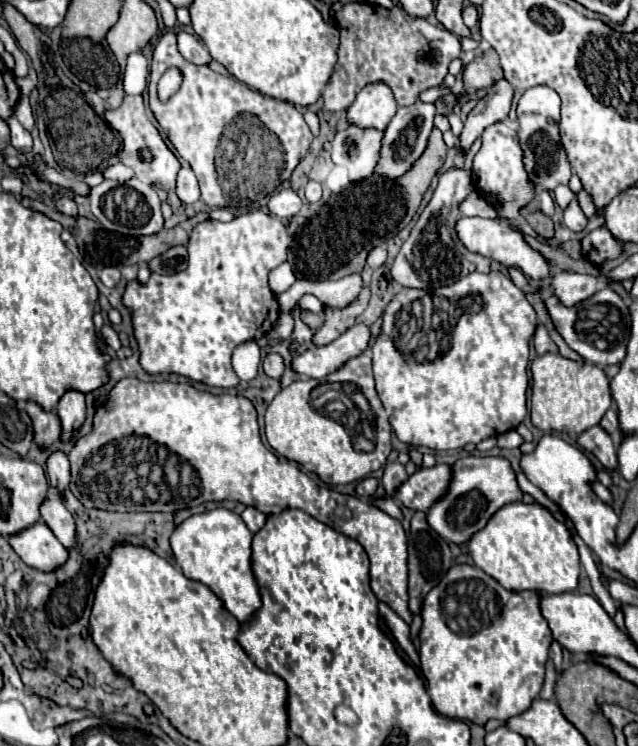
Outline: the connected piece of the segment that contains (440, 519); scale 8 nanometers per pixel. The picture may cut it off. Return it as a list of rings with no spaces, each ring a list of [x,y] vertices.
[[[468,455],[452,465],[452,477],[446,493],[426,511],[428,525],[444,537],[448,543],[464,545],[470,537],[486,527],[490,517],[504,505],[520,501],[522,491],[518,489],[510,463],[502,457],[474,457]]]

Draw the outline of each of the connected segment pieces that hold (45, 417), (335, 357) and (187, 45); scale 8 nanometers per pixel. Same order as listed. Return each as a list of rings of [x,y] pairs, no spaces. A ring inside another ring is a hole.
[[[28,401],[26,413],[30,415],[34,429],[36,429],[34,441],[42,443],[44,447],[50,447],[60,437],[60,419],[58,419],[56,411],[46,411],[42,405]]]
[[[352,325],[348,331],[344,331],[338,339],[334,339],[328,345],[314,345],[306,349],[304,353],[294,355],[292,359],[292,371],[300,375],[308,375],[314,379],[322,379],[330,373],[334,373],[342,363],[346,363],[352,357],[358,357],[370,341],[370,329],[366,325]]]
[[[178,33],[178,51],[194,65],[210,65],[212,61],[206,45],[190,33]]]

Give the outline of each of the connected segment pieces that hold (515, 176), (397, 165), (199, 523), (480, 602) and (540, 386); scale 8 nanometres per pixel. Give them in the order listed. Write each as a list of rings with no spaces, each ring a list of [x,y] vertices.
[[[502,121],[484,129],[482,147],[474,157],[472,175],[474,175],[478,193],[494,205],[498,217],[508,221],[518,221],[520,209],[526,207],[536,195],[536,185],[528,177],[528,171],[524,169],[524,151],[520,149],[518,135],[516,131],[506,127],[506,123]]]
[[[414,103],[408,107],[400,107],[384,131],[384,141],[380,145],[380,161],[376,163],[376,175],[390,181],[402,177],[414,165],[414,161],[420,159],[420,153],[424,153],[430,131],[434,127],[432,119],[434,119],[432,103]]]
[[[216,507],[184,519],[172,533],[170,545],[176,565],[188,579],[208,585],[224,603],[224,607],[240,621],[248,621],[260,607],[258,585],[250,569],[250,541],[252,533],[234,511]]]
[[[454,565],[442,581],[426,595],[422,605],[420,629],[420,663],[438,713],[450,719],[484,725],[488,719],[506,721],[524,713],[532,699],[538,697],[544,681],[544,663],[552,633],[540,615],[536,591],[506,591],[498,581],[474,565]]]
[[[546,353],[532,361],[532,425],[542,431],[564,431],[580,435],[600,423],[612,405],[610,381],[598,365],[576,363],[560,353]]]

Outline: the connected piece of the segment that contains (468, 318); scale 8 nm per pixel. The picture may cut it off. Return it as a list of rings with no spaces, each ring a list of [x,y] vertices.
[[[500,271],[488,275],[470,273],[432,295],[422,295],[422,289],[396,293],[384,309],[382,331],[372,345],[376,391],[396,437],[414,447],[448,451],[516,429],[528,413],[526,365],[534,329],[534,307],[528,303],[522,289]]]

